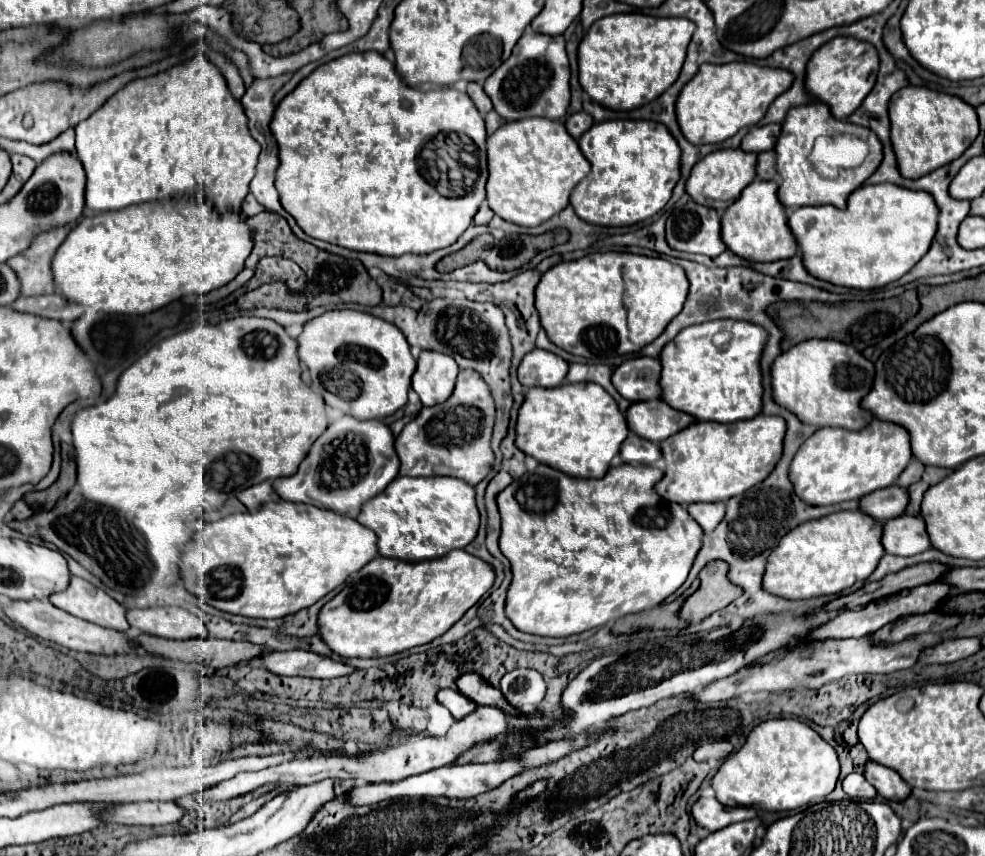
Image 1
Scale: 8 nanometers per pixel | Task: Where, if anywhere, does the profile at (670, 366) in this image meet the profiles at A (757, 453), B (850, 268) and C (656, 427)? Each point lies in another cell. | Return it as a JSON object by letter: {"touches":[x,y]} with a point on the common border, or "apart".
{"A":{"touches":[728,422]},"B":"apart","C":{"touches":[675,409]}}

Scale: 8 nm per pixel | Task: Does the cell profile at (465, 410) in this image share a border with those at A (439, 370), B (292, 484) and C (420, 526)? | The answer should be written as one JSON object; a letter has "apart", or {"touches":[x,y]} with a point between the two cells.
{"A":{"touches":[449,397]},"B":{"touches":[397,455]},"C":{"touches":[439,475]}}

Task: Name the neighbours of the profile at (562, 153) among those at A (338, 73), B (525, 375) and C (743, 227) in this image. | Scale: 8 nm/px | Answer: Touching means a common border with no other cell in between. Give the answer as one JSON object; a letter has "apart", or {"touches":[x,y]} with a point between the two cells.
{"A":{"touches":[486,167]},"B":"apart","C":"apart"}

